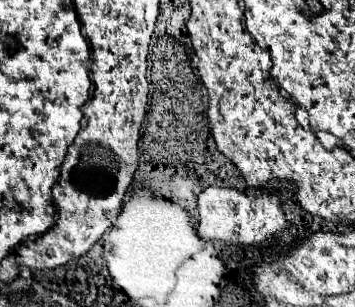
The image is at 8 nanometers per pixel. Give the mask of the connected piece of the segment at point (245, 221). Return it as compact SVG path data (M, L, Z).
M208 186L198 196L198 236L202 240L222 240L236 246L266 246L272 238L276 238L284 228L288 228L288 220L284 216L282 198L278 192L270 194L246 194L236 188L220 188Z

